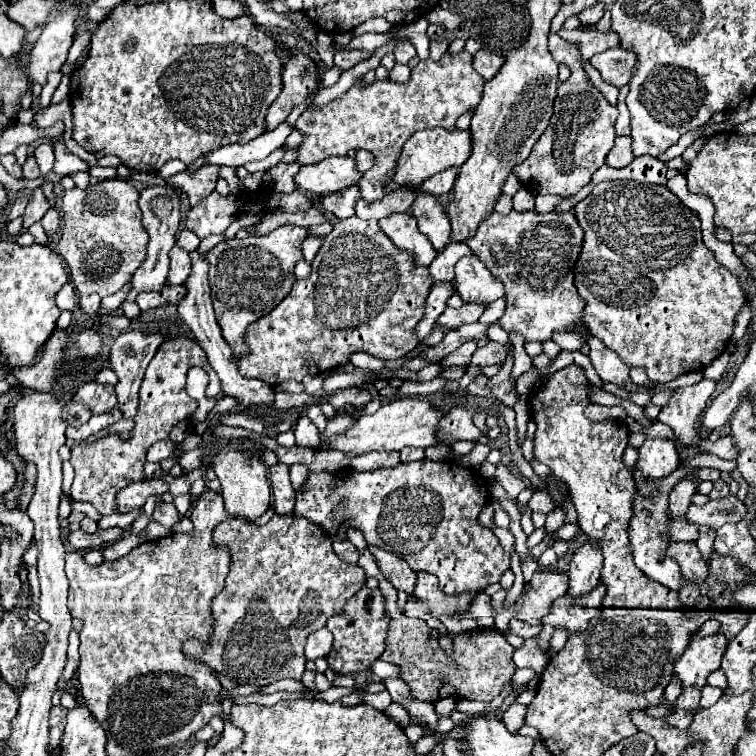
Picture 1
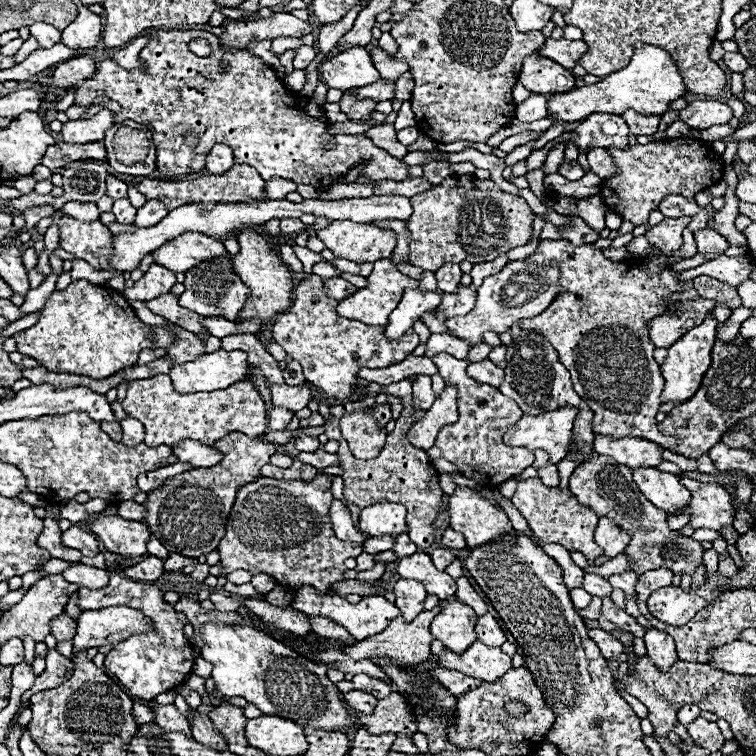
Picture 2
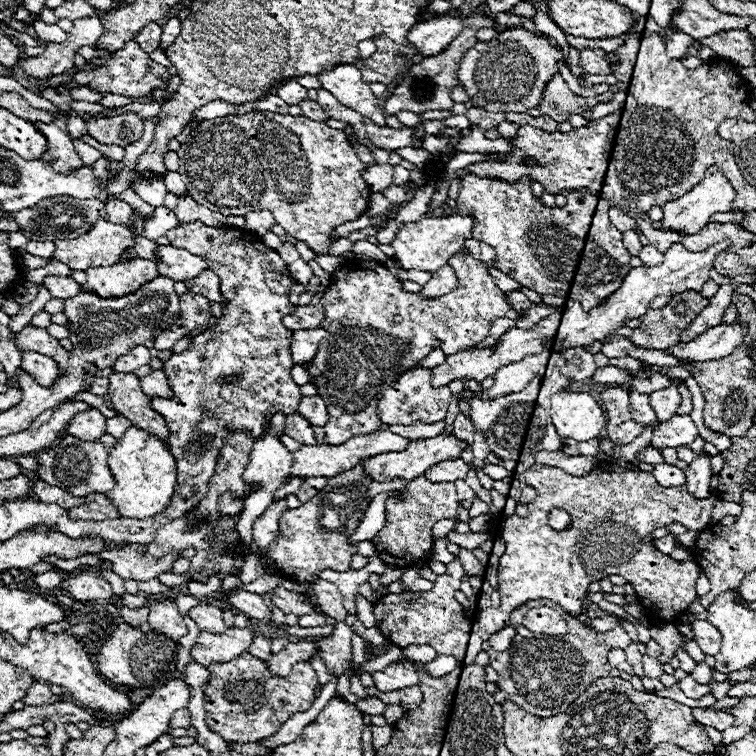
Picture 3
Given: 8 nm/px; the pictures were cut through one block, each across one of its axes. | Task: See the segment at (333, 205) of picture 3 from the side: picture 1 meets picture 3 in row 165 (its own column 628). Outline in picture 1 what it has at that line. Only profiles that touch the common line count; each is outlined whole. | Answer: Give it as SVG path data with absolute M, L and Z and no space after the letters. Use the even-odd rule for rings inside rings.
M610 180L610 182L596 184L594 190L582 202L578 202L574 210L576 210L576 218L578 218L580 226L584 228L584 246L582 246L580 258L574 268L574 276L576 276L574 284L578 288L578 294L584 300L588 300L586 308L584 308L584 322L594 336L598 336L610 350L614 350L628 366L644 368L648 378L654 380L654 384L666 384L680 374L698 372L726 350L726 344L730 342L732 332L734 332L736 316L740 314L740 310L748 302L748 298L738 284L738 276L732 274L726 266L722 266L714 258L714 252L710 252L704 246L700 218L690 208L686 208L678 200L678 196L674 196L666 186L660 186L660 184L640 184L634 180Z

